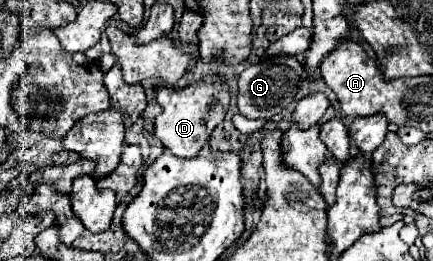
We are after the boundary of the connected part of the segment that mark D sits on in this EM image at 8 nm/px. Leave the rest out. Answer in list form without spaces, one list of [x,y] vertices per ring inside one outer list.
[[[205,77],[201,83],[173,91],[169,87],[157,89],[157,103],[163,107],[161,115],[153,119],[153,135],[175,157],[195,157],[207,143],[211,131],[225,119],[229,109],[229,89],[217,77]]]

